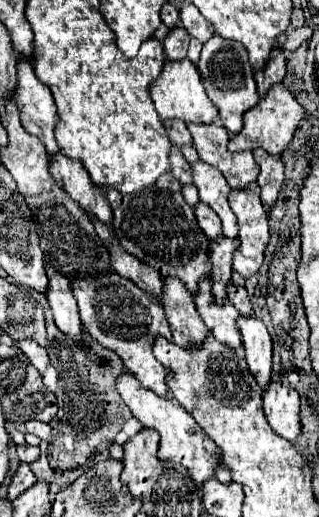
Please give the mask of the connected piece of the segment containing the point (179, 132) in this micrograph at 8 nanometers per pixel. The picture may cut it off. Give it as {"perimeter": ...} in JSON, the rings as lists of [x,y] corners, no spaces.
{"perimeter":[[[169,120],[169,122],[165,122],[165,130],[167,130],[167,134],[169,134],[171,142],[173,142],[177,148],[183,148],[183,146],[191,146],[191,144],[193,144],[191,132],[187,130],[185,122]]]}

